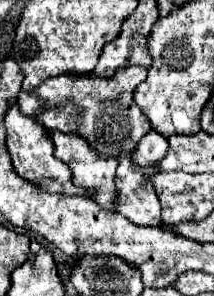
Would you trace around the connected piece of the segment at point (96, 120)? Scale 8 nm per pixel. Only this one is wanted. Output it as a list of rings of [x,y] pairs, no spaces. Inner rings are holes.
[[[142,65],[118,67],[112,79],[80,79],[72,75],[60,75],[46,79],[36,87],[36,91],[20,91],[18,107],[24,115],[32,117],[40,107],[46,105],[48,111],[42,113],[42,121],[48,129],[58,129],[64,133],[78,133],[90,141],[92,147],[104,157],[118,157],[122,151],[132,151],[138,141],[150,131],[148,117],[136,107],[132,95],[134,89],[146,79],[148,69]]]

